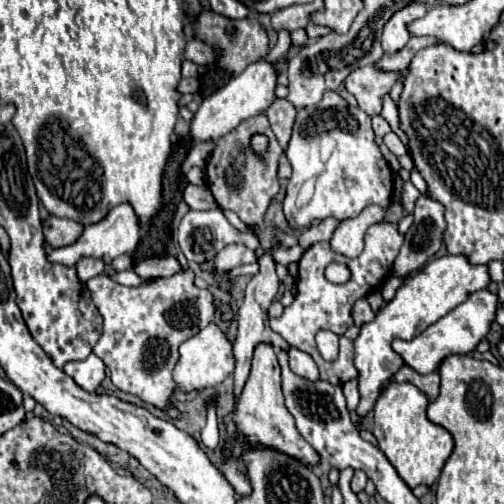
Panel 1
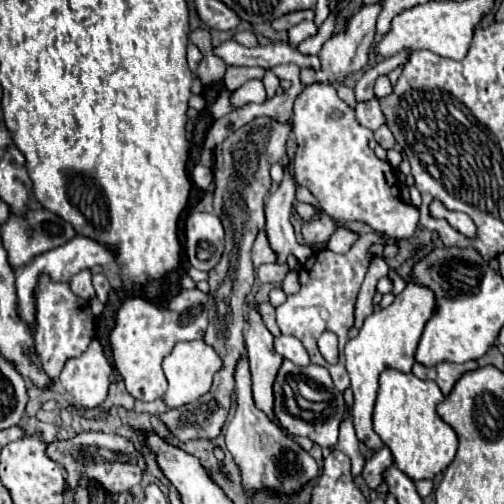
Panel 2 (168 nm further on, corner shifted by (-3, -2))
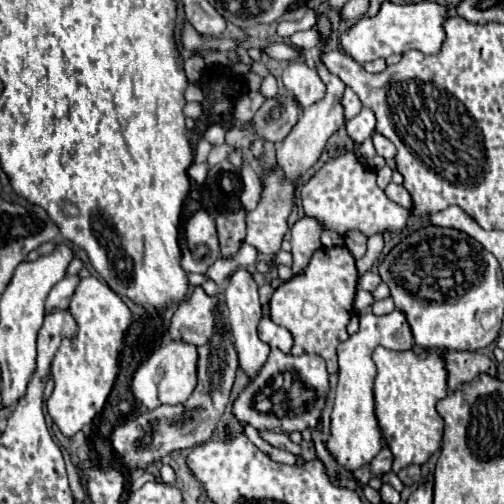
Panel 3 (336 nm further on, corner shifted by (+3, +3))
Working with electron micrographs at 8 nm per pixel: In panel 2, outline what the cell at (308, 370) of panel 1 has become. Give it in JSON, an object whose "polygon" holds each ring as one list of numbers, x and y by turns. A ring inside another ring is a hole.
{"polygon":[[278,335,274,339,274,349,288,361,292,361,294,365,300,365,300,367,306,367,310,365,310,359,308,359,308,353,304,349,304,345,292,337,292,335]]}

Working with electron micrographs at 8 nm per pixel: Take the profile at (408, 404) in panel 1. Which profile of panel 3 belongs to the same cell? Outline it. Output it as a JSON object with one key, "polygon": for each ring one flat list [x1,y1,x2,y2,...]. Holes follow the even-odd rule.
{"polygon":[[386,348,374,350,376,378,374,378,374,400,376,418,382,430,384,442,394,454,392,470,398,472,410,464,424,464,430,456,440,450,444,422,436,412,436,402,448,394,446,372,444,372,444,350,432,350,424,360,408,352,394,352]]}

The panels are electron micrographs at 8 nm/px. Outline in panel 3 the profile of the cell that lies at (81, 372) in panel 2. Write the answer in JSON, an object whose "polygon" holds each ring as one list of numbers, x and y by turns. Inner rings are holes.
{"polygon":[[94,276,80,280,68,310,76,318,80,330,74,340,62,340,52,360,54,392,46,400,46,408,60,432,64,436,74,436,92,424,112,390,118,374,118,354,132,324,132,312,106,284]]}

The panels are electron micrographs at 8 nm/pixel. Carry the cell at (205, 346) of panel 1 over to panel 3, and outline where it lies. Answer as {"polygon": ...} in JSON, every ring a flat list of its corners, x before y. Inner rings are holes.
{"polygon":[[166,342,156,348,136,370,132,378,134,396,148,408,158,408,162,404,180,404,184,402,196,388,198,382,198,352,194,344,186,342]]}

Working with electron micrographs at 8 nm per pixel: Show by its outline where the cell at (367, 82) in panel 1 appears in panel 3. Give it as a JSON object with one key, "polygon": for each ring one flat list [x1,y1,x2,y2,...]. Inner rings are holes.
{"polygon":[[362,108,360,114,356,114,352,120,346,122,346,130,352,142,364,142,366,138,370,138,374,128,376,128,376,116,368,108]]}

